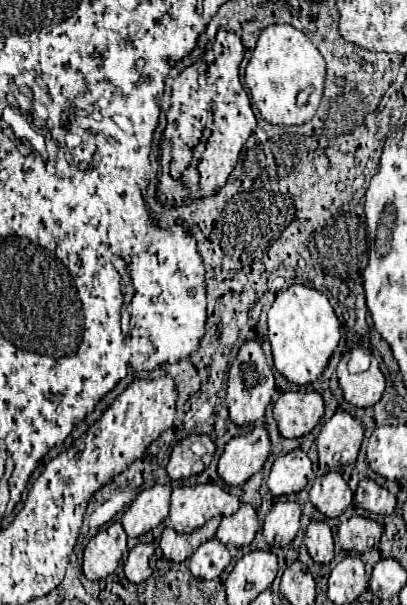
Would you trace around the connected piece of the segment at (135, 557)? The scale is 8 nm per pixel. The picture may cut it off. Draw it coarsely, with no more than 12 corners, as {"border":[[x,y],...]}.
{"border":[[139,543],[129,551],[125,577],[143,583],[151,577],[153,545]]}

